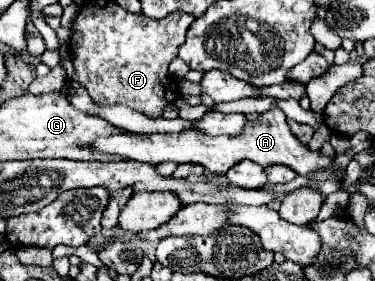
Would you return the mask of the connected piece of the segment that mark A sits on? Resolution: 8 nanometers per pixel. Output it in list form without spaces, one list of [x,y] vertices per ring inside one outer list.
[[[272,107],[270,111],[262,113],[258,121],[248,121],[244,127],[244,133],[240,135],[220,135],[220,137],[208,137],[208,133],[200,133],[198,129],[184,129],[178,133],[132,133],[122,131],[112,137],[98,137],[92,143],[92,151],[104,153],[104,155],[118,155],[126,161],[140,161],[158,165],[164,161],[174,163],[200,163],[208,173],[212,175],[224,175],[234,163],[242,159],[250,159],[254,163],[260,163],[262,167],[272,163],[282,163],[294,169],[298,175],[308,175],[316,169],[334,169],[332,161],[328,157],[322,157],[320,153],[312,153],[306,145],[302,145],[292,131],[286,125],[286,115]]]

